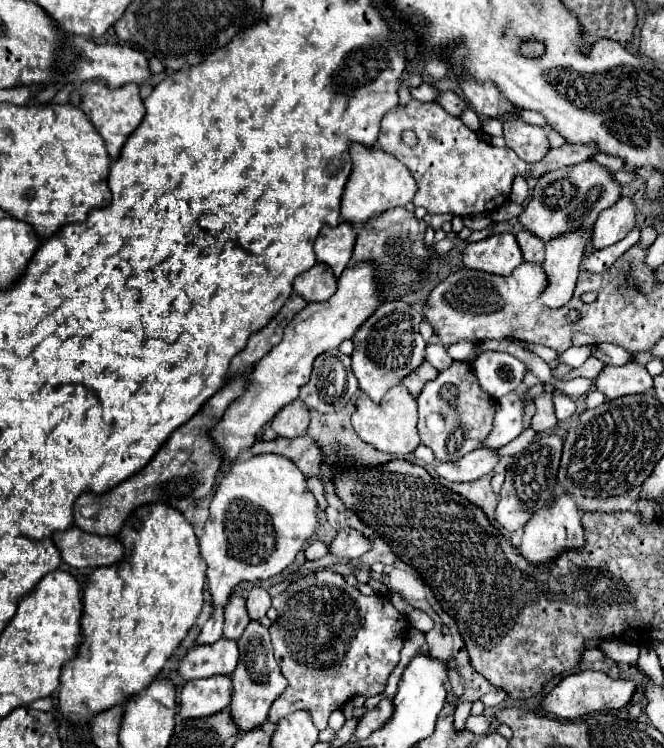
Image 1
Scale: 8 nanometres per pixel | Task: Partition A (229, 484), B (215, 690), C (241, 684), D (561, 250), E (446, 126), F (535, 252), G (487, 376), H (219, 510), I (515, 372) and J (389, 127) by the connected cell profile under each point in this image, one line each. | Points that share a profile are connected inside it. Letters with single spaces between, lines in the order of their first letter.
A H
B
C
D
E J
F
G I

